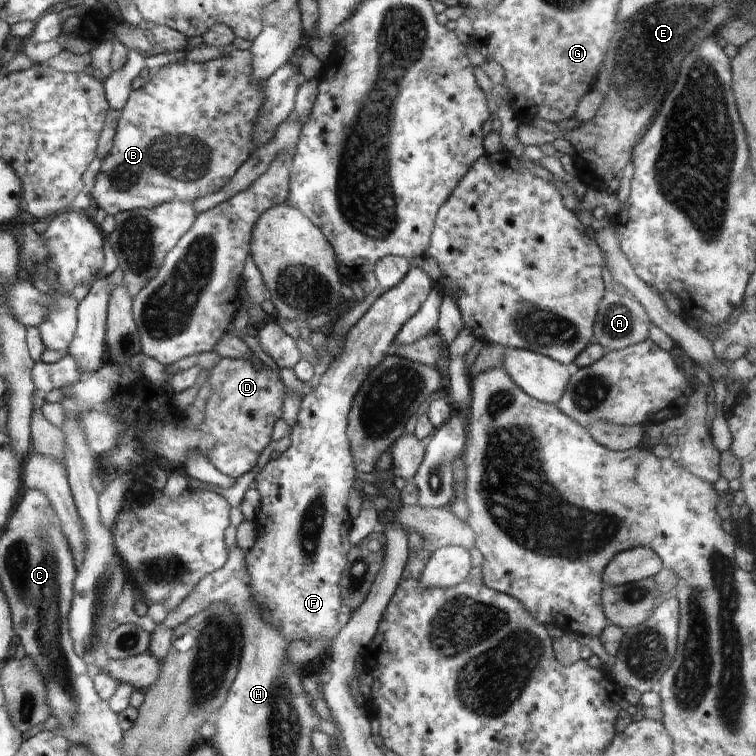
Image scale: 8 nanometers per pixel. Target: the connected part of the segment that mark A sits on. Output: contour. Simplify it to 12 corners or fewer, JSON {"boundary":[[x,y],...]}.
{"boundary":[[606,290],[593,339],[607,352],[649,337],[630,294]]}

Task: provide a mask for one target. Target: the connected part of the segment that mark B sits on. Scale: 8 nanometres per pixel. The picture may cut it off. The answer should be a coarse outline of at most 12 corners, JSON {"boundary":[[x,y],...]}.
{"boundary":[[252,52],[145,74],[88,194],[218,192],[266,99]]}

